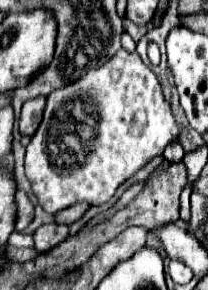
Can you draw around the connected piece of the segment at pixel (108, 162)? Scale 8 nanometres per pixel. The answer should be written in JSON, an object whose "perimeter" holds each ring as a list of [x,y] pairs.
{"perimeter":[[[119,49],[105,65],[91,69],[75,83],[69,83],[47,95],[43,121],[31,137],[31,143],[27,145],[27,179],[31,181],[31,189],[41,207],[51,215],[69,205],[75,205],[77,201],[101,205],[113,197],[115,189],[127,177],[141,169],[151,157],[161,155],[167,143],[177,139],[177,135],[179,125],[171,113],[169,103],[163,97],[157,75],[141,61],[137,51],[129,53],[125,49]]]}

